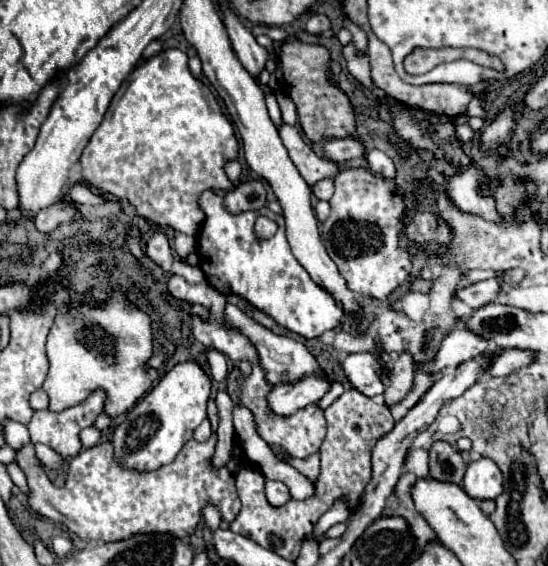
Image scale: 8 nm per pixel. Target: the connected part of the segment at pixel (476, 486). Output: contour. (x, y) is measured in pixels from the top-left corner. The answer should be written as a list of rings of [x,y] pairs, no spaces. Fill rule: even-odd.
[[[479,459],[467,465],[463,489],[473,499],[495,499],[503,491],[503,477],[491,459]]]

